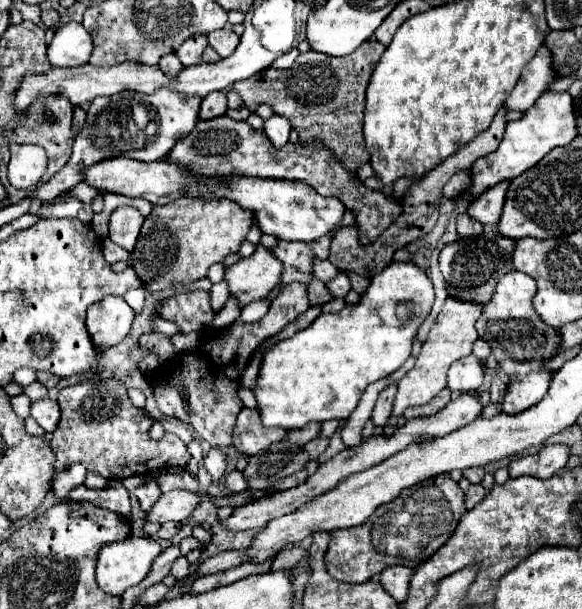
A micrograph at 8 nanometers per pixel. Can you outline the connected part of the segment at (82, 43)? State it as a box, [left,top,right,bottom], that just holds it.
[48,22,92,68]

